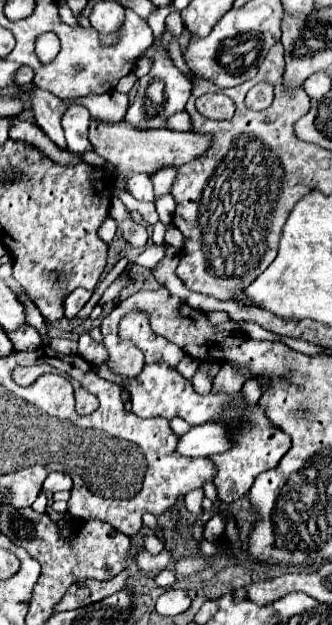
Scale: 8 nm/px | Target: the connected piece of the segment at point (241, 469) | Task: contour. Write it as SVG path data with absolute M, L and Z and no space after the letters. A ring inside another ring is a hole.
M164 362L144 366L144 370L128 382L126 390L130 392L132 412L136 416L142 416L142 418L162 416L166 420L172 420L174 416L180 416L190 426L204 424L208 420L220 418L220 420L226 420L236 430L232 448L224 454L210 456L210 460L218 468L218 474L214 478L217 501L214 502L212 511L204 511L202 516L204 524L211 519L215 511L219 510L221 502L230 504L230 502L238 500L240 496L244 496L252 488L256 476L264 470L276 468L280 458L290 450L290 436L284 434L280 428L270 428L268 430L270 420L264 416L264 412L258 406L252 406L252 408L242 406L240 404L240 394L234 396L234 398L230 398L226 394L214 394L214 392L210 392L208 396L202 396L192 388L192 384L188 380L184 380L174 368L166 366ZM238 432L242 432L242 434L238 436Z

